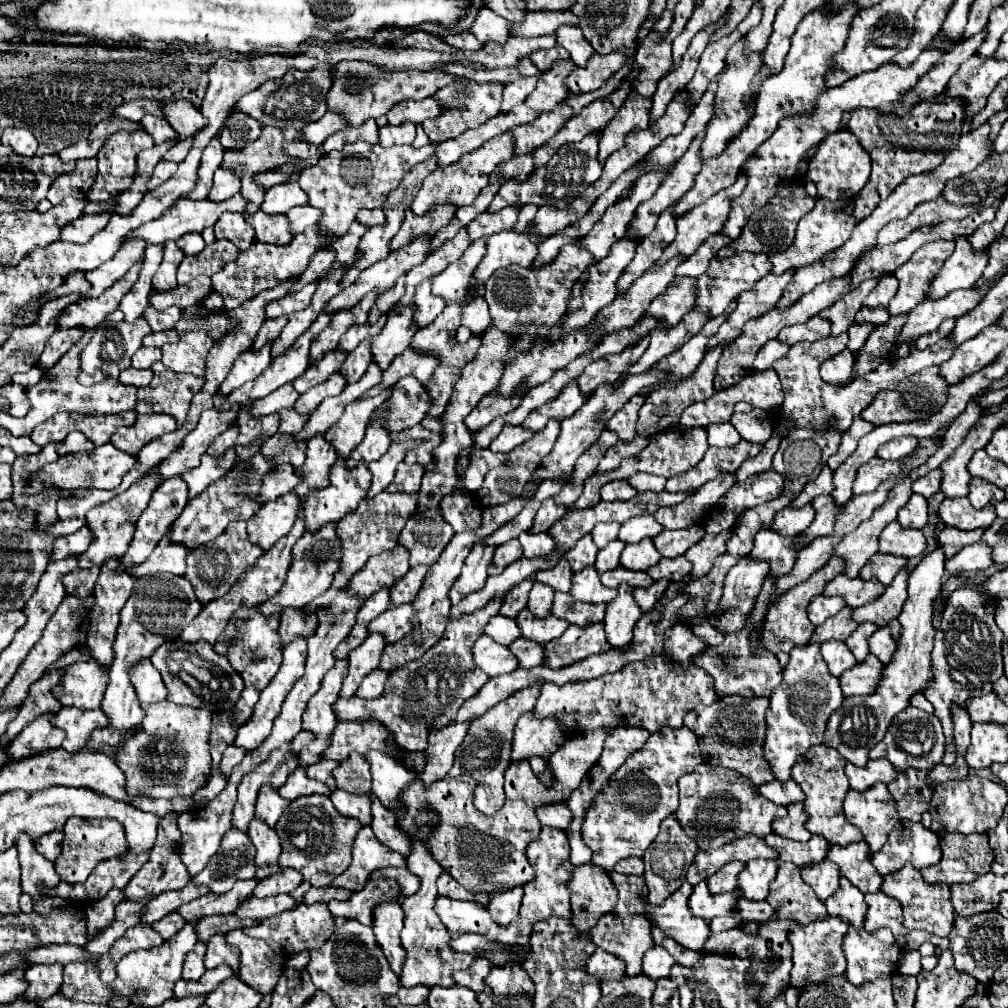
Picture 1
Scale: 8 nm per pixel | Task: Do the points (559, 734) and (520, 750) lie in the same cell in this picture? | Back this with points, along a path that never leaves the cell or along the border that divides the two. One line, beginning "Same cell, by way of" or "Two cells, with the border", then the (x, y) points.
Same cell, by way of (542, 734)

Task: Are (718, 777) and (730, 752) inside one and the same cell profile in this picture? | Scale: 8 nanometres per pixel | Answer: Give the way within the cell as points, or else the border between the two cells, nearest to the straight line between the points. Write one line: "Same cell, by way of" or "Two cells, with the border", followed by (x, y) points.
Two cells, with the border (703, 762), (710, 763), (711, 765), (716, 765), (717, 767), (734, 769), (735, 771), (741, 773), (741, 775), (746, 775), (757, 787), (759, 787)

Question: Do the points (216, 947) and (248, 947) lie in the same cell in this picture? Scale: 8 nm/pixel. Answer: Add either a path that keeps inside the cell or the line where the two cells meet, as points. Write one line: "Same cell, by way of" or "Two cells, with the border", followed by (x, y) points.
Two cells, with the border (225, 935), (228, 946), (236, 947), (236, 950), (239, 950), (240, 969), (238, 976)

